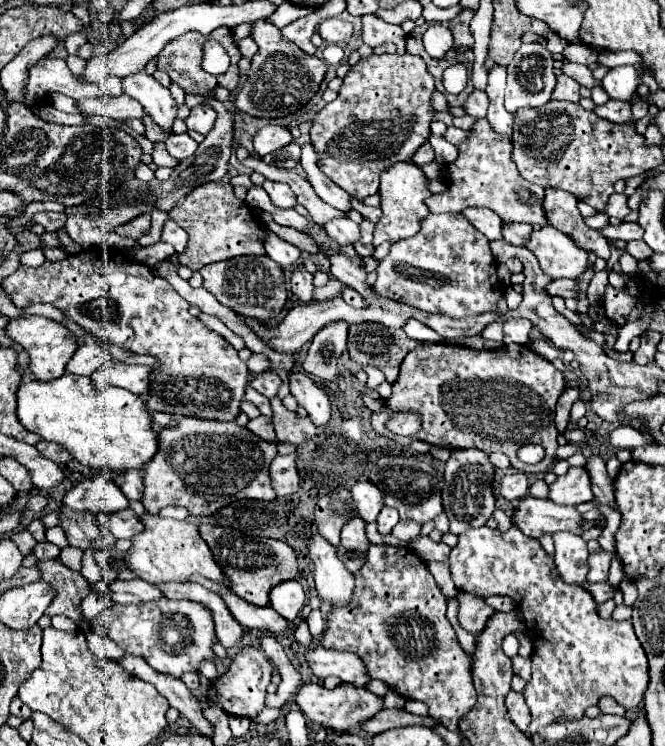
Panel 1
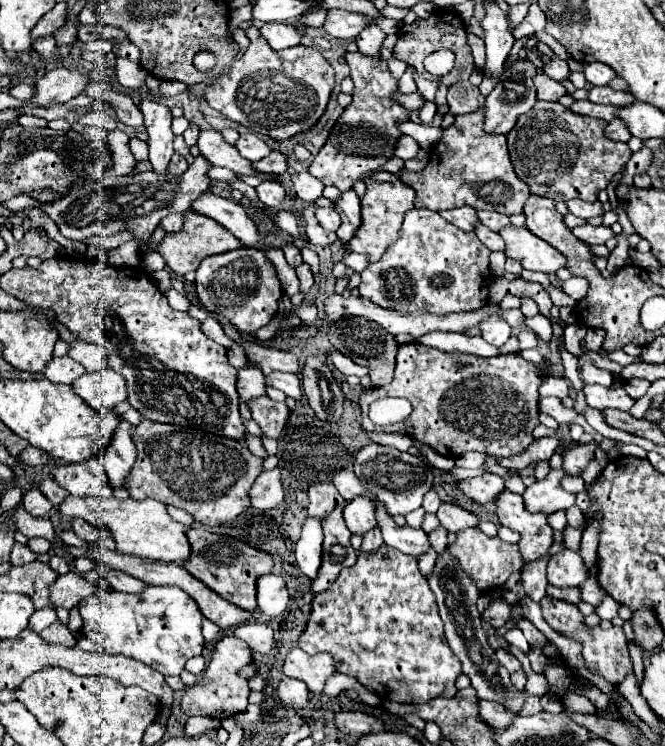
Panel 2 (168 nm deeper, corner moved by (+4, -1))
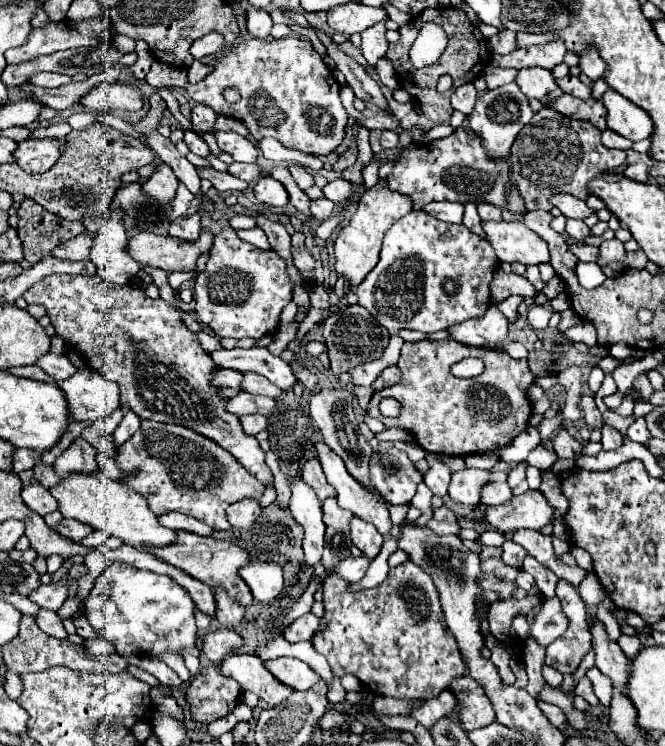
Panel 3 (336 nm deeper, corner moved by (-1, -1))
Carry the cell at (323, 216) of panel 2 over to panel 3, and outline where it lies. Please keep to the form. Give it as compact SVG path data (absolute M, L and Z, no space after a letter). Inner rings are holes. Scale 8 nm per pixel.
M322 198L322 200L314 200L314 202L312 202L310 212L312 212L312 216L314 216L318 222L324 222L324 220L328 220L330 216L334 216L336 206L334 206L334 202L330 202L328 198Z

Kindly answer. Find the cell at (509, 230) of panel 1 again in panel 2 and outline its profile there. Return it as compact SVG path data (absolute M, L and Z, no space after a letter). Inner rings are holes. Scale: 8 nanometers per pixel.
M479 210L477 212L477 216L479 216L479 222L481 224L485 224L489 230L493 230L493 232L499 232L501 228L505 228L505 226L509 226L511 222L509 222L509 216L505 216L505 214L499 214L499 212L487 212L487 210Z

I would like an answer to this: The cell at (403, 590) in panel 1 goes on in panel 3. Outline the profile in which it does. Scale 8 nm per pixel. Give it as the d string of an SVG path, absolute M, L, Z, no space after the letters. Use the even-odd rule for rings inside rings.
M408 560L396 568L390 568L390 574L382 582L382 586L358 592L350 592L348 588L350 582L342 582L342 578L334 578L334 574L326 578L322 598L322 620L326 622L326 628L316 632L312 638L314 650L326 656L332 672L338 678L346 674L356 676L362 682L364 690L372 696L392 696L400 700L432 700L438 698L438 694L446 690L452 680L466 674L466 664L462 660L462 654L458 652L458 644L444 626L434 582L420 566Z

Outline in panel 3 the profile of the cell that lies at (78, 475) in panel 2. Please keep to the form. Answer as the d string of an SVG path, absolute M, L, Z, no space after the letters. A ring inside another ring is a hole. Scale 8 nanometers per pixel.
M78 436L68 450L64 450L56 462L52 464L58 476L66 476L72 472L84 472L84 474L94 474L98 472L98 448L88 444L84 436Z

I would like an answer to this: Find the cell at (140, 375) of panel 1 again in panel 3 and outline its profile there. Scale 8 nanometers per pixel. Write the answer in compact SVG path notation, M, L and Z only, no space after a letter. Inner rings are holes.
M90 368L78 370L74 378L58 382L58 386L66 394L70 416L78 422L96 422L120 406L118 384Z

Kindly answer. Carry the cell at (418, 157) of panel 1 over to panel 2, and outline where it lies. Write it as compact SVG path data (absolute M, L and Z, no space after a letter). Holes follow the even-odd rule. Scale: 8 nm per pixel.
M401 136L401 138L397 140L395 156L399 156L401 160L409 160L409 158L413 158L417 152L419 152L419 144L417 144L411 136Z

